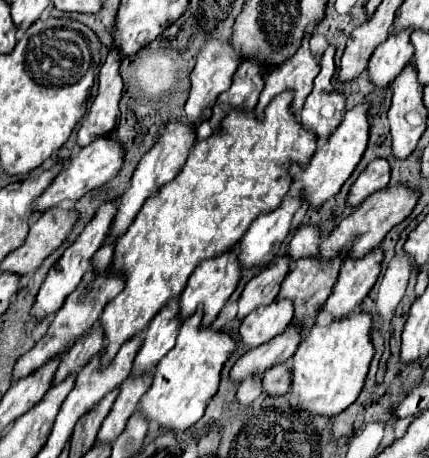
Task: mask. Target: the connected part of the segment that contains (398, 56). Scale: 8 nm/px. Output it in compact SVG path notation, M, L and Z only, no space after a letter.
M411 28L389 34L389 38L375 48L375 52L369 58L369 78L375 86L387 88L395 76L403 70L403 66L413 56L413 44L411 44Z

